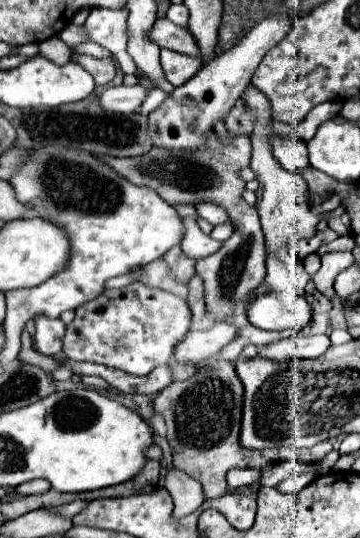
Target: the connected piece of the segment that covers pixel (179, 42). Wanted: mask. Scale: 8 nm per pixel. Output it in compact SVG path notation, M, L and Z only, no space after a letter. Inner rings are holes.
M169 19L155 21L155 25L149 31L149 37L159 47L165 47L165 49L171 49L171 51L179 51L179 53L185 53L185 55L193 55L193 57L201 57L197 41L189 33L189 29L179 27L175 23L171 23Z

